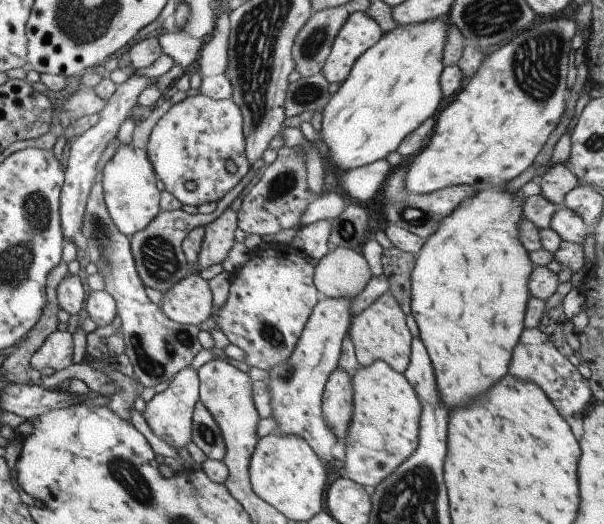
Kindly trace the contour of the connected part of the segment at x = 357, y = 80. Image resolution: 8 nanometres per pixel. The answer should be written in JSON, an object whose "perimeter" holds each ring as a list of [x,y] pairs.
{"perimeter":[[[448,18],[396,26],[389,32],[384,32],[378,43],[358,57],[346,81],[331,95],[331,100],[322,113],[323,143],[328,145],[332,153],[332,158],[329,159],[333,167],[346,172],[383,160],[392,151],[397,151],[406,136],[438,111],[443,98],[440,76],[446,67],[443,64],[443,53],[452,26]]]}

